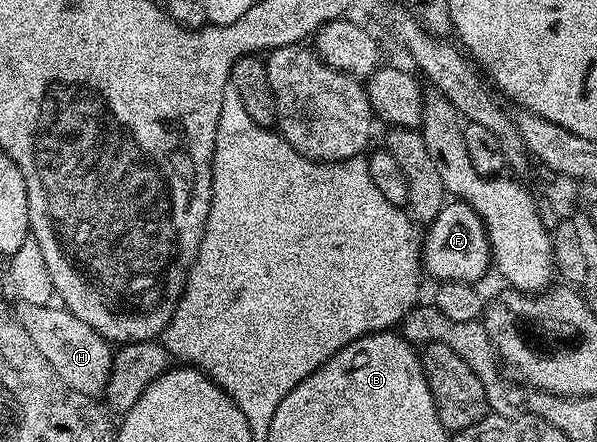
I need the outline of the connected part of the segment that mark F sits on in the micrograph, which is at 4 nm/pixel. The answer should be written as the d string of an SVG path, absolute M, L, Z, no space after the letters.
M447 202L425 231L426 240L423 238L420 243L420 258L425 274L430 274L434 281L477 284L478 278L486 270L491 270L490 238L486 226L476 209L466 202Z

